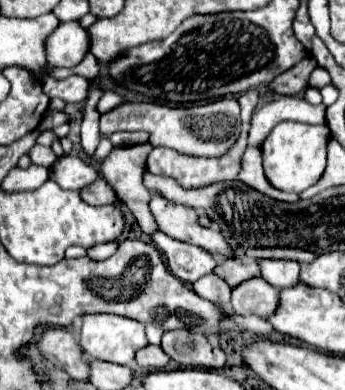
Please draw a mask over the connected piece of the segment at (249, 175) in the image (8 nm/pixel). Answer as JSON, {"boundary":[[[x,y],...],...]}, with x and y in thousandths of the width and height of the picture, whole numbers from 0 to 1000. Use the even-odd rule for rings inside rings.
{"boundary":[[[719,374],[701,395],[701,431],[696,431],[696,446],[690,446],[690,467],[701,472],[719,472],[725,482],[736,487],[754,487],[765,503],[777,497],[783,508],[794,513],[812,513],[812,518],[858,518],[864,503],[858,497],[829,497],[829,492],[812,492],[800,482],[788,482],[788,472],[771,467],[765,456],[765,441],[759,441],[759,400],[754,400],[754,379],[736,379],[736,374]]]}

